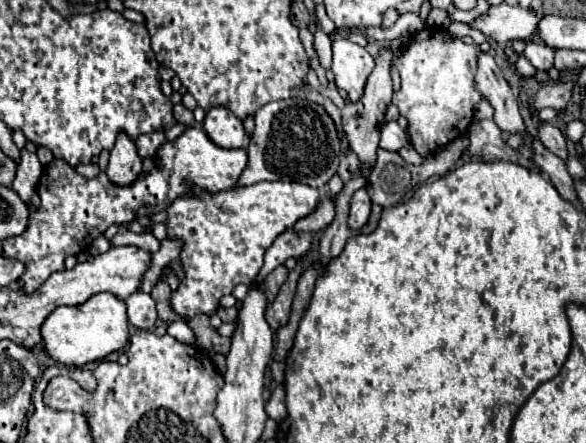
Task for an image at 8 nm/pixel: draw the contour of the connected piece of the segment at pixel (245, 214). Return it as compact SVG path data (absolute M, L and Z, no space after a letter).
M256 183L250 187L236 187L230 191L222 191L216 195L200 193L194 197L180 197L168 207L168 237L182 239L184 247L180 253L182 269L186 279L180 281L178 291L172 291L172 307L182 317L194 317L198 313L214 313L218 309L218 301L222 295L232 293L238 283L250 285L262 267L264 251L274 243L274 239L286 229L294 227L294 223L306 215L310 215L320 205L320 191L308 187L304 183Z

